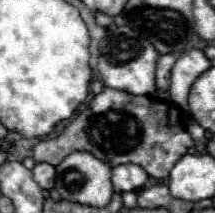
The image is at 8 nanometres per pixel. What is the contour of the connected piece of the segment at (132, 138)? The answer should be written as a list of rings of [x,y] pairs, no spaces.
[[[104,89],[88,107],[72,119],[64,133],[54,139],[44,139],[34,147],[36,163],[58,165],[64,157],[76,151],[88,151],[110,167],[122,163],[140,165],[154,179],[168,179],[174,163],[194,147],[194,139],[184,127],[182,113],[176,105],[152,99],[148,95],[136,97],[116,89]]]

